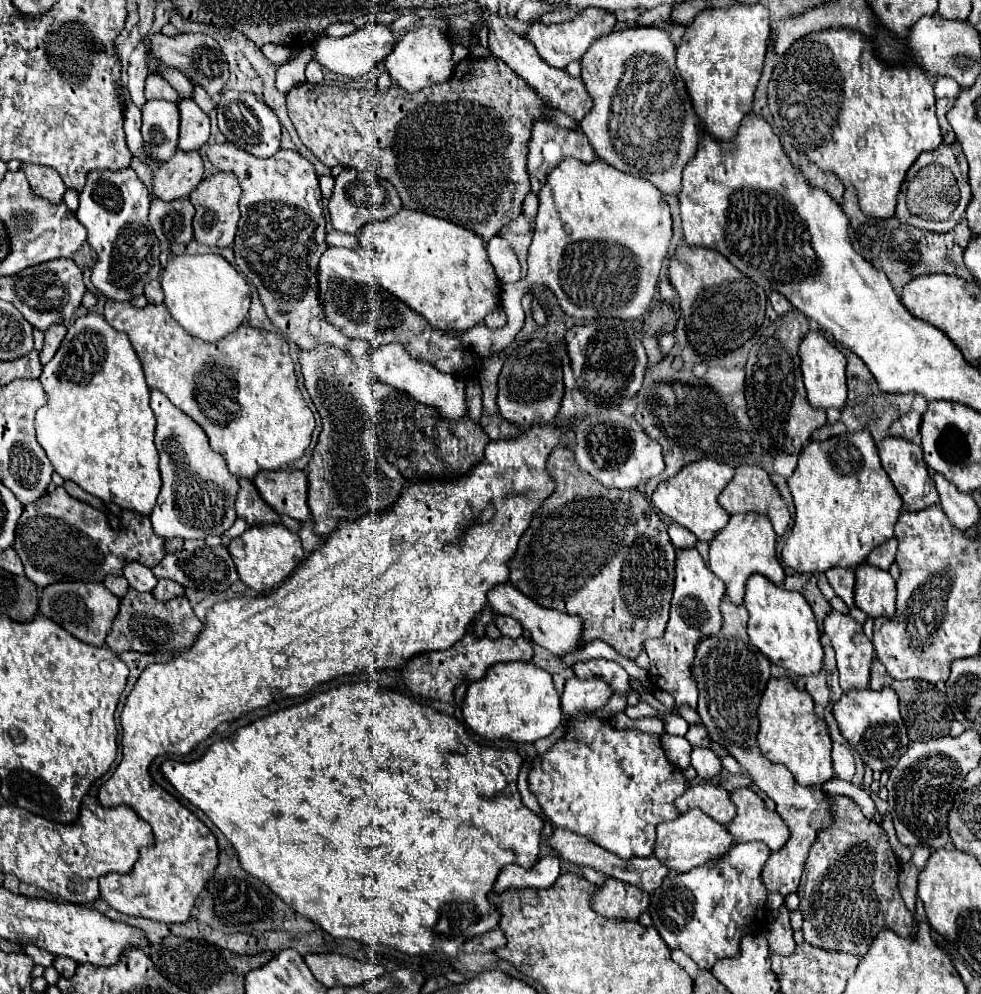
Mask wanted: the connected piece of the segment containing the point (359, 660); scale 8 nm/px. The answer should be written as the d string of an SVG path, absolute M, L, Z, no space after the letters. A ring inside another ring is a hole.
M555 423L549 425L535 425L531 427L527 433L521 433L517 439L513 441L491 441L487 445L485 451L485 459L471 469L471 473L467 473L463 479L455 479L455 481L423 481L423 483L415 483L413 487L405 487L399 501L393 505L391 511L383 513L381 517L363 517L359 521L341 521L337 531L333 531L327 541L323 543L323 547L317 547L307 561L303 563L303 567L299 567L295 571L293 577L289 577L281 587L277 587L273 593L263 595L263 597L233 597L227 601L221 601L217 605L213 605L207 613L205 619L205 627L197 637L197 643L181 653L175 655L169 663L163 665L149 665L145 667L145 671L141 673L141 677L135 683L135 689L129 693L123 713L121 713L121 725L123 725L123 735L121 735L121 745L123 745L123 759L119 763L119 767L115 769L115 773L109 777L109 781L105 781L99 787L99 801L103 807L117 807L117 805L127 805L131 807L143 821L147 821L153 829L153 837L155 837L155 845L147 847L145 851L139 853L139 859L135 863L135 867L131 869L131 873L127 875L117 875L117 873L109 873L103 875L99 879L99 889L101 889L101 899L117 909L119 913L125 915L133 915L133 917L145 917L145 919L153 919L153 921L161 921L161 923L185 923L189 919L191 907L197 899L197 895L203 891L203 887L207 885L209 877L213 875L215 867L217 867L217 841L215 835L209 831L209 827L203 825L203 821L199 821L195 817L195 813L191 813L187 807L183 807L171 793L167 793L165 789L161 789L155 781L147 781L147 769L151 765L151 761L157 755L165 755L165 753L189 753L195 745L199 745L201 741L209 739L217 725L223 721L235 721L243 711L251 711L263 705L269 705L275 699L285 699L285 697L295 697L295 695L305 695L309 689L313 689L319 683L325 683L333 677L339 675L347 675L356 670L387 670L395 669L399 665L403 665L409 657L421 653L421 651L441 651L441 649L449 649L455 641L459 641L465 633L469 623L481 613L481 609L487 605L487 591L491 587L495 587L497 583L505 583L509 579L509 569L507 569L507 561L513 557L513 553L517 551L517 543L519 537L523 535L523 531L529 527L531 515L533 511L541 505L541 501L553 491L553 481L551 477L547 477L545 473L545 459L547 455L559 445L567 445L567 437L565 431L561 431L559 427L555 427ZM489 503L495 505L497 515L493 521L489 523L477 523L477 515L479 511L483 511Z

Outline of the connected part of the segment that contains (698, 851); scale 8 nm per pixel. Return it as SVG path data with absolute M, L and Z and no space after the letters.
M689 809L687 813L681 813L677 819L657 825L657 841L653 855L659 861L663 861L663 865L667 865L671 871L687 873L693 867L699 867L711 859L721 857L723 853L729 851L731 845L733 839L723 825L717 825L711 817L707 817L699 809Z

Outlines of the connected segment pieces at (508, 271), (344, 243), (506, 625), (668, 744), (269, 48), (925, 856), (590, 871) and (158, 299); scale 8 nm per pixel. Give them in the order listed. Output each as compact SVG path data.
M495 235L487 243L489 261L493 263L502 284L515 283L519 279L519 263L513 247L503 237Z
M327 231L325 235L327 243L329 245L335 245L335 247L349 247L349 249L359 249L359 243L357 243L357 235L345 235L345 233L339 233L339 231Z
M499 615L499 617L495 619L495 625L499 627L499 631L501 631L505 637L511 637L511 639L521 637L521 633L523 633L523 627L519 625L519 621L513 619L513 617L507 617L507 615Z
M665 733L661 737L663 741L663 751L667 753L667 759L677 765L679 769L687 769L689 767L689 757L691 757L691 745L687 743L685 737L679 735L669 735Z
M263 45L261 47L261 51L263 51L263 55L273 63L273 65L283 65L285 63L285 59L289 59L289 47L285 47L285 45Z
M917 847L917 849L913 851L911 863L913 863L917 869L923 869L923 867L925 867L925 863L929 861L929 855L931 855L931 851L929 851L927 847Z
M581 867L580 870L583 872L585 879L587 879L590 883L593 883L594 885L602 885L607 878L605 874L590 867Z
M157 279L151 281L151 283L147 285L147 289L145 289L145 297L147 297L149 303L163 303L163 291L161 291L161 285L159 285Z

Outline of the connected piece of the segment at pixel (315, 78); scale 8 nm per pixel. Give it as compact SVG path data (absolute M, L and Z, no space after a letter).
M311 61L311 63L307 65L307 69L305 69L305 77L307 77L307 81L311 81L311 83L321 83L321 81L323 81L323 71L321 71L321 67L319 67L315 61Z

